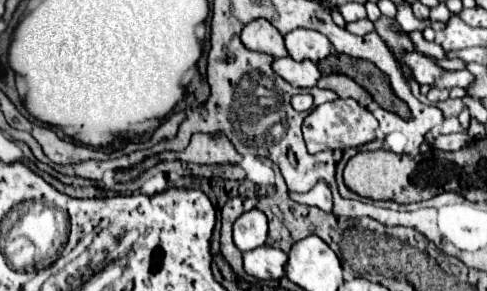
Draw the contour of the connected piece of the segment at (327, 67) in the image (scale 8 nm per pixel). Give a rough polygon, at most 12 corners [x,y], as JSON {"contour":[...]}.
{"contour":[[334,53],[318,63],[322,75],[358,81],[380,107],[410,119],[374,63]]}

